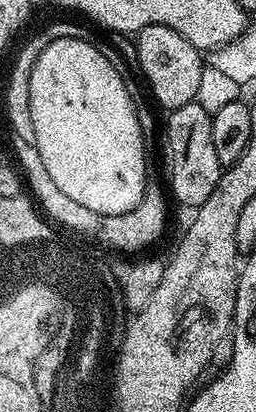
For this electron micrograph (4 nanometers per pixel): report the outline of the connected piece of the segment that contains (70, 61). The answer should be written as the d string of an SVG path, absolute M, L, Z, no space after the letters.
M64 37L54 39L43 49L36 65L30 74L30 120L34 130L34 146L40 153L40 161L44 161L44 169L48 169L48 177L56 181L57 187L61 189L72 201L85 205L87 209L92 209L92 213L101 215L120 215L136 209L136 205L142 200L142 194L146 191L148 176L146 176L146 151L142 148L142 123L138 120L138 111L134 108L134 99L130 96L127 80L112 69L108 62L108 57L104 57L101 46L92 44L86 37Z

